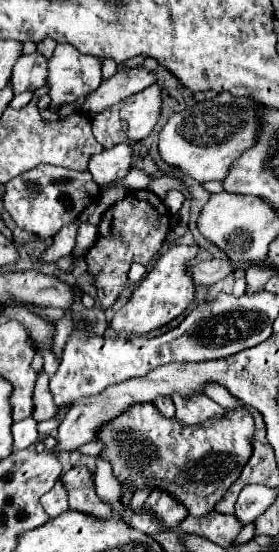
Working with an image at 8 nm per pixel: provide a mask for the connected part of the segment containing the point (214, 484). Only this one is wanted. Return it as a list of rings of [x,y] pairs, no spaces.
[[[133,405],[115,419],[107,421],[97,429],[97,441],[105,447],[99,453],[101,459],[111,463],[113,475],[117,477],[119,485],[131,485],[133,493],[143,487],[161,489],[175,497],[181,505],[189,509],[191,517],[203,517],[205,513],[213,511],[213,505],[225,495],[229,485],[241,475],[243,465],[249,461],[249,453],[253,453],[251,437],[253,437],[253,417],[247,409],[229,411],[225,421],[207,421],[205,425],[197,427],[181,427],[175,419],[161,417],[155,405]]]

